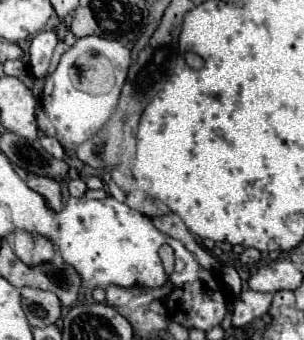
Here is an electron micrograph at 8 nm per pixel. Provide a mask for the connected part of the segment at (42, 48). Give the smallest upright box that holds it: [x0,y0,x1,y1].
[29,31,57,79]

